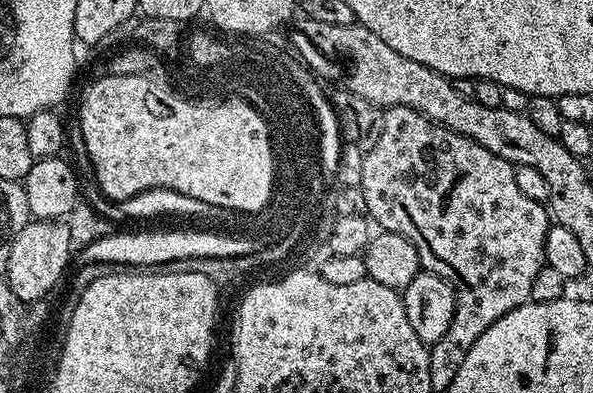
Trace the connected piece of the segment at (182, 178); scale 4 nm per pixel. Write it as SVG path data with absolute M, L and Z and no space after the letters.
M117 78L107 80L97 85L90 94L84 94L81 105L81 141L85 144L85 153L93 164L95 184L102 193L113 202L132 202L133 197L140 193L148 193L152 188L169 189L176 195L189 195L191 198L204 197L206 201L221 204L226 211L238 209L241 215L246 213L259 213L269 204L274 192L273 169L268 164L268 141L266 141L265 126L262 125L252 109L243 104L227 104L217 106L216 109L197 109L197 106L185 105L177 101L172 94L165 93L158 85L149 84L149 81L137 80L137 78Z

